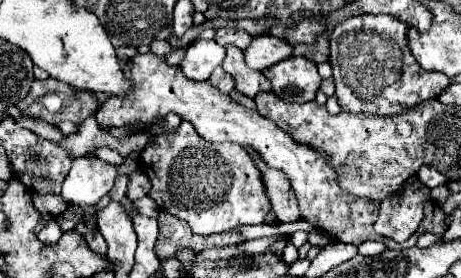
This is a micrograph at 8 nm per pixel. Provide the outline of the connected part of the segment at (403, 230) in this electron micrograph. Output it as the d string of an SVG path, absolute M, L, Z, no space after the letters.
M415 175L409 177L403 185L401 191L401 203L399 207L391 207L391 197L395 195L389 193L381 205L379 205L379 219L375 223L375 231L383 237L389 237L393 241L407 241L423 221L423 207L429 197L429 187L425 187Z

